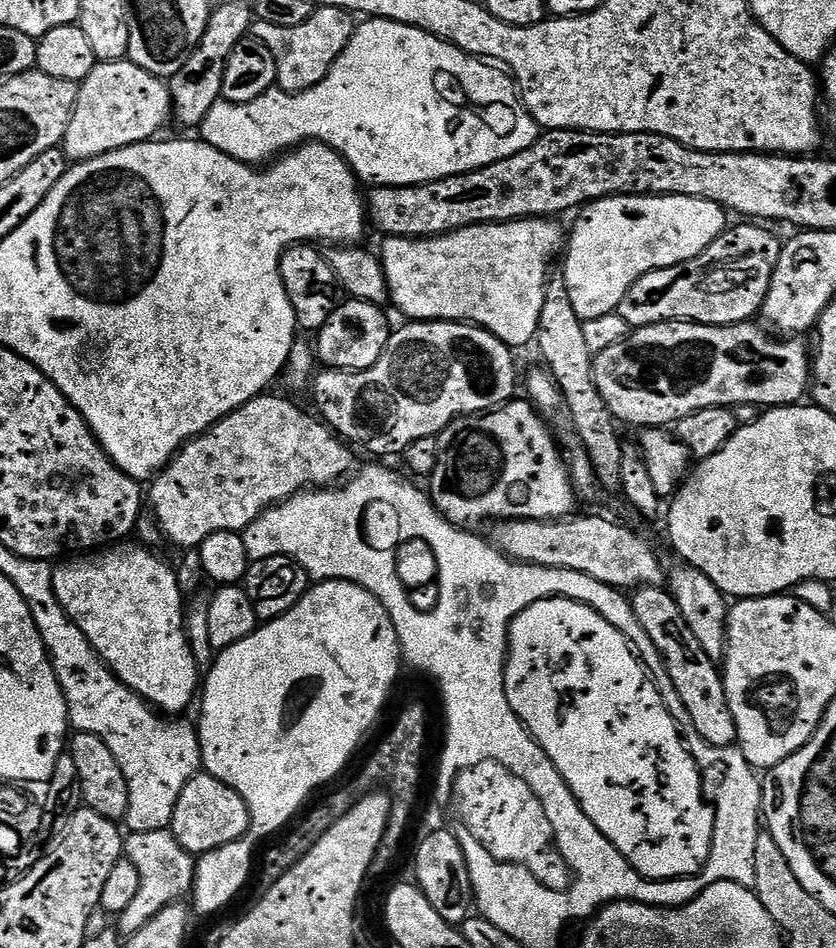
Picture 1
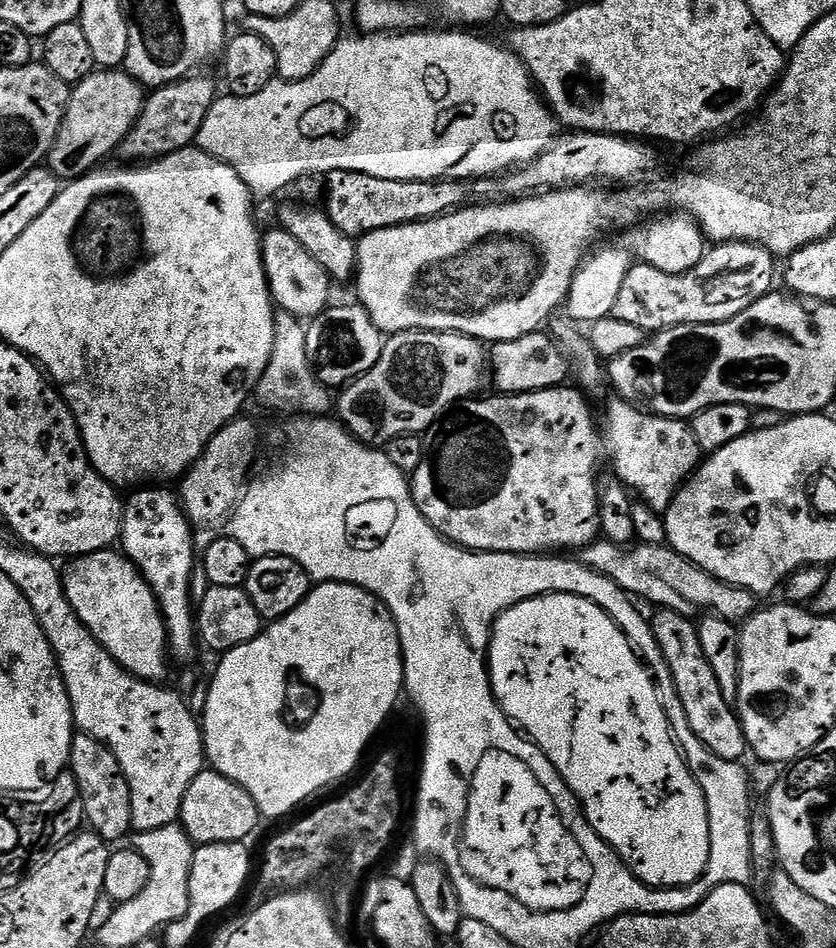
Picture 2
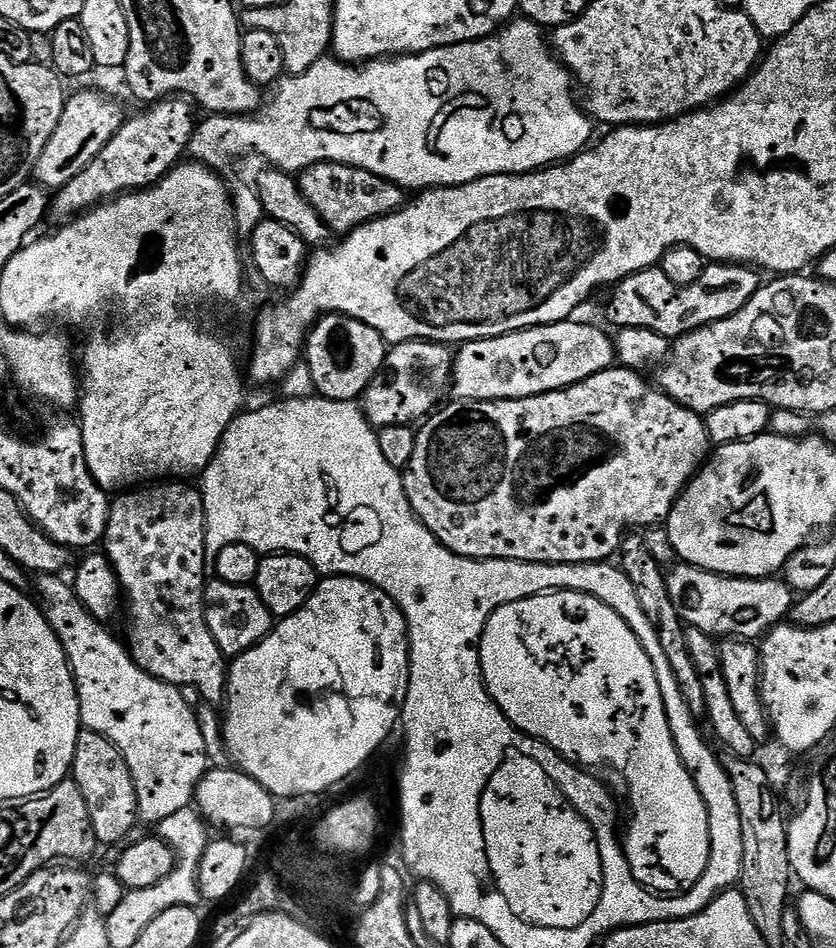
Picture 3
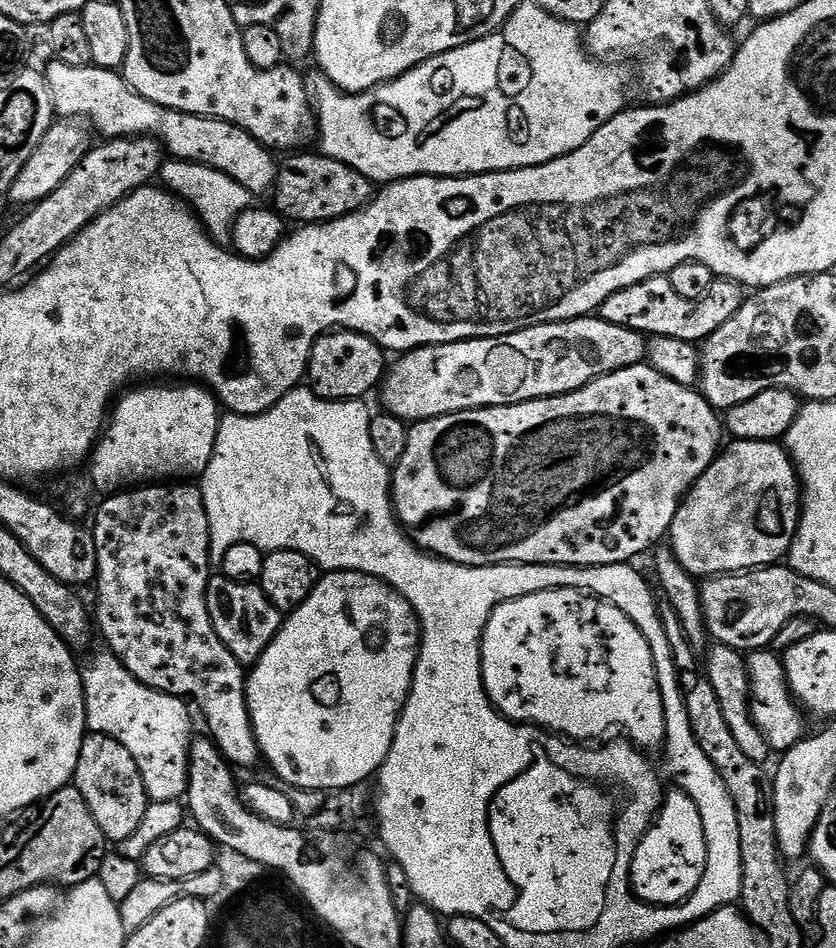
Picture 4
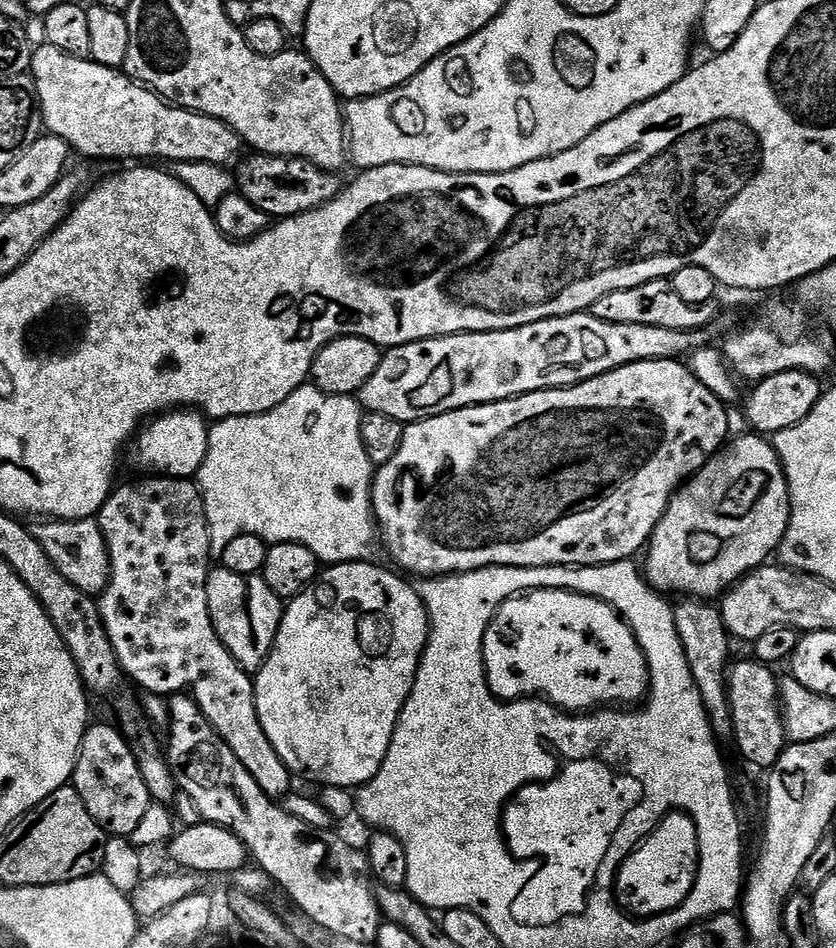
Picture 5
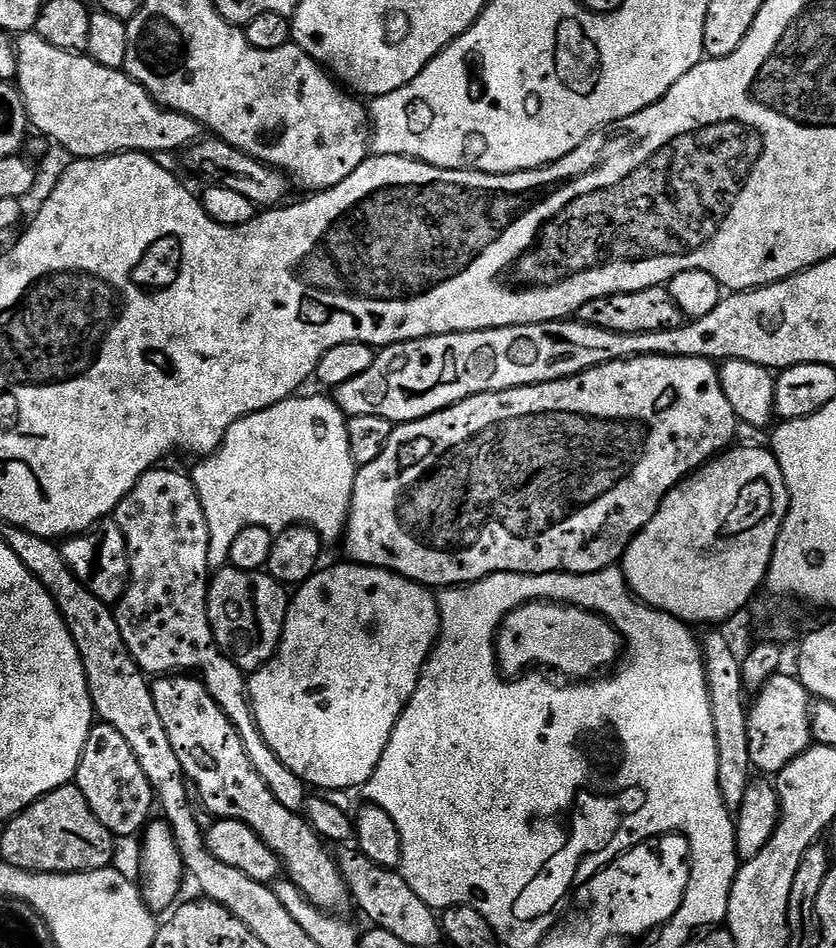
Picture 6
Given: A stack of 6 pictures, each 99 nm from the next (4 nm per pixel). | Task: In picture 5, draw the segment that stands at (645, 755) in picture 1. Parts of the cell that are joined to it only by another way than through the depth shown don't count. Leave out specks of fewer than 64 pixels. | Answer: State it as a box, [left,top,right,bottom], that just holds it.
[484,590,700,918]

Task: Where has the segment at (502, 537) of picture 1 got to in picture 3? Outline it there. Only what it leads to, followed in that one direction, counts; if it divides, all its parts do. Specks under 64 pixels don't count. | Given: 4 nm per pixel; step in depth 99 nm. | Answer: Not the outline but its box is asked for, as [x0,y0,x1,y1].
[667,562,794,641]

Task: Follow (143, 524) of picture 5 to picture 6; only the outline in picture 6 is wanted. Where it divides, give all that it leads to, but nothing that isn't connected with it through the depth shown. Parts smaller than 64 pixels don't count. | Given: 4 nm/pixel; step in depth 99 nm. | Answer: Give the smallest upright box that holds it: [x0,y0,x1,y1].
[114,466,310,813]

